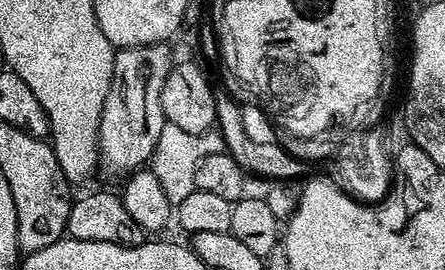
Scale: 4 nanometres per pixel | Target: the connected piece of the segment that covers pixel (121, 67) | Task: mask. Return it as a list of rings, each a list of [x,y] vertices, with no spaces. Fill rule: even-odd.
[[[166,45],[158,46],[124,46],[116,49],[113,64],[113,80],[109,88],[109,96],[103,105],[103,114],[99,117],[99,160],[101,170],[107,174],[123,174],[130,176],[136,170],[146,167],[151,161],[153,148],[157,148],[157,136],[161,136],[164,124],[161,108],[161,88],[165,88],[165,80],[173,65],[173,57]]]

